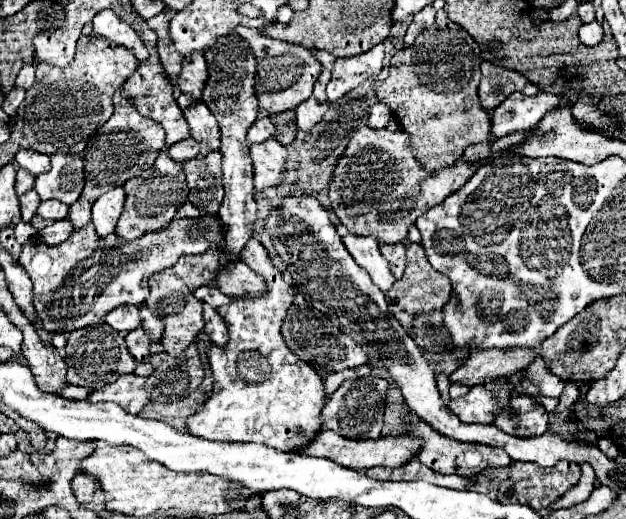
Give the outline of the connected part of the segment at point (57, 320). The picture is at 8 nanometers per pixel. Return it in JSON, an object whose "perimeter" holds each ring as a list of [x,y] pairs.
{"perimeter":[[[218,216],[174,218],[166,228],[160,228],[158,232],[146,232],[136,240],[122,240],[116,232],[102,238],[96,234],[92,224],[88,224],[80,230],[74,230],[68,240],[56,246],[40,244],[40,240],[26,242],[22,246],[22,254],[18,262],[26,268],[34,284],[34,308],[44,322],[44,330],[70,332],[72,328],[84,328],[88,324],[104,322],[104,314],[120,304],[142,304],[148,298],[146,282],[154,272],[174,266],[178,258],[184,254],[202,254],[210,246],[216,246],[218,252],[224,254],[222,242],[224,242],[224,224],[220,222]]]}

